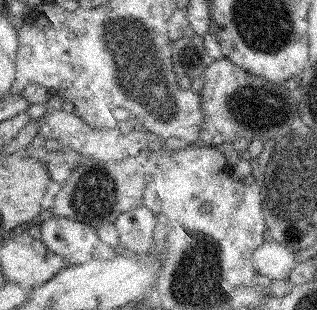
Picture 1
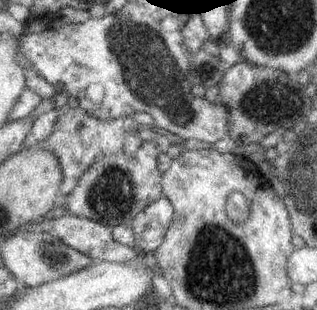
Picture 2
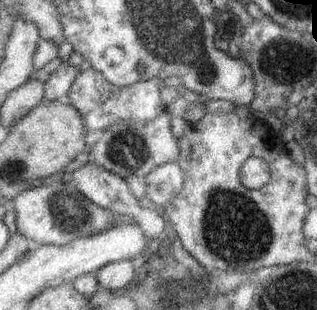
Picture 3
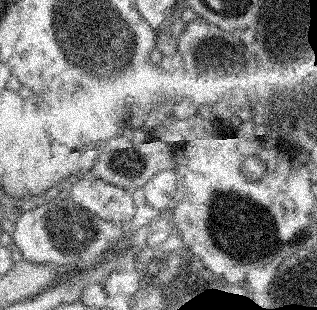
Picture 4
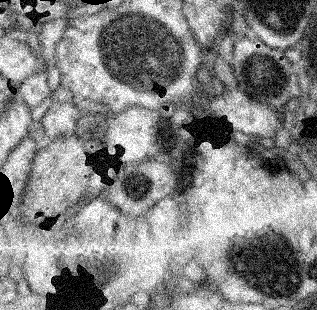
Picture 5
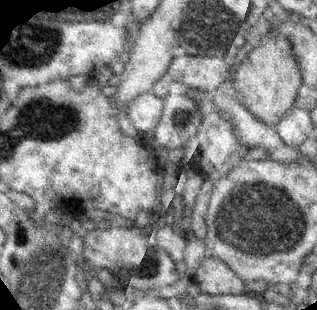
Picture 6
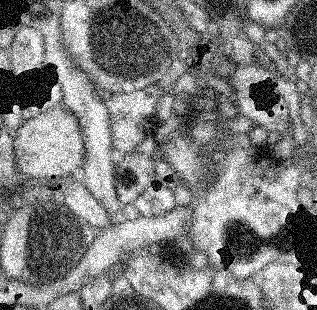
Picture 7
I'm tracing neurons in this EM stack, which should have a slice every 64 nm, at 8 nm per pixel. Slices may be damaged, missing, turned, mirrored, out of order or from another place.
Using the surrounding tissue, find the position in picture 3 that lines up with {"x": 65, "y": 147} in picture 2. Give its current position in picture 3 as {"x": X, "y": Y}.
{"x": 80, "y": 104}

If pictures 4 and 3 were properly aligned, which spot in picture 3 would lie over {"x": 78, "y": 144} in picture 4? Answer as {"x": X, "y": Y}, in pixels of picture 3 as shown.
{"x": 116, "y": 126}

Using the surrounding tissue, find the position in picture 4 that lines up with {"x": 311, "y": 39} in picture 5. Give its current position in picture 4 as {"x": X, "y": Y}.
{"x": 261, "y": 18}

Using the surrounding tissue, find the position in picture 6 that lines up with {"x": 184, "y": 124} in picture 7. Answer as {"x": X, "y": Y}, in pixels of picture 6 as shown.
{"x": 153, "y": 191}

